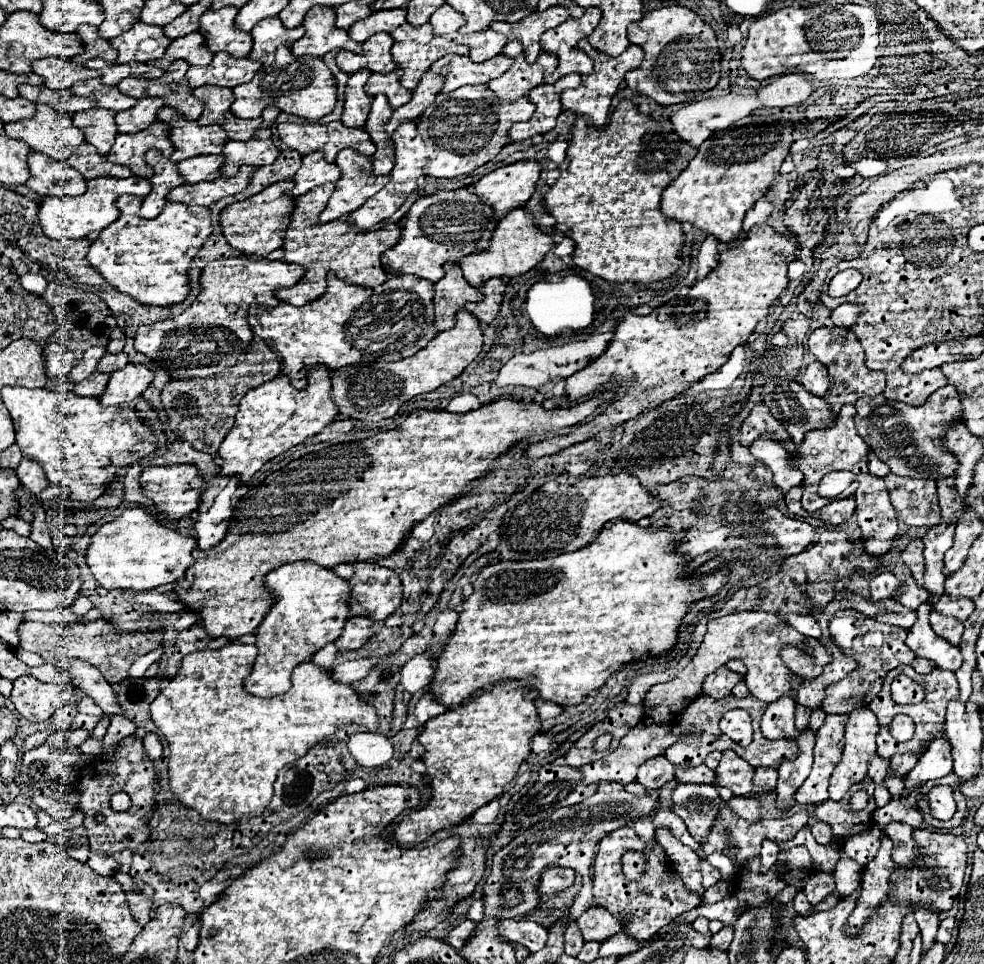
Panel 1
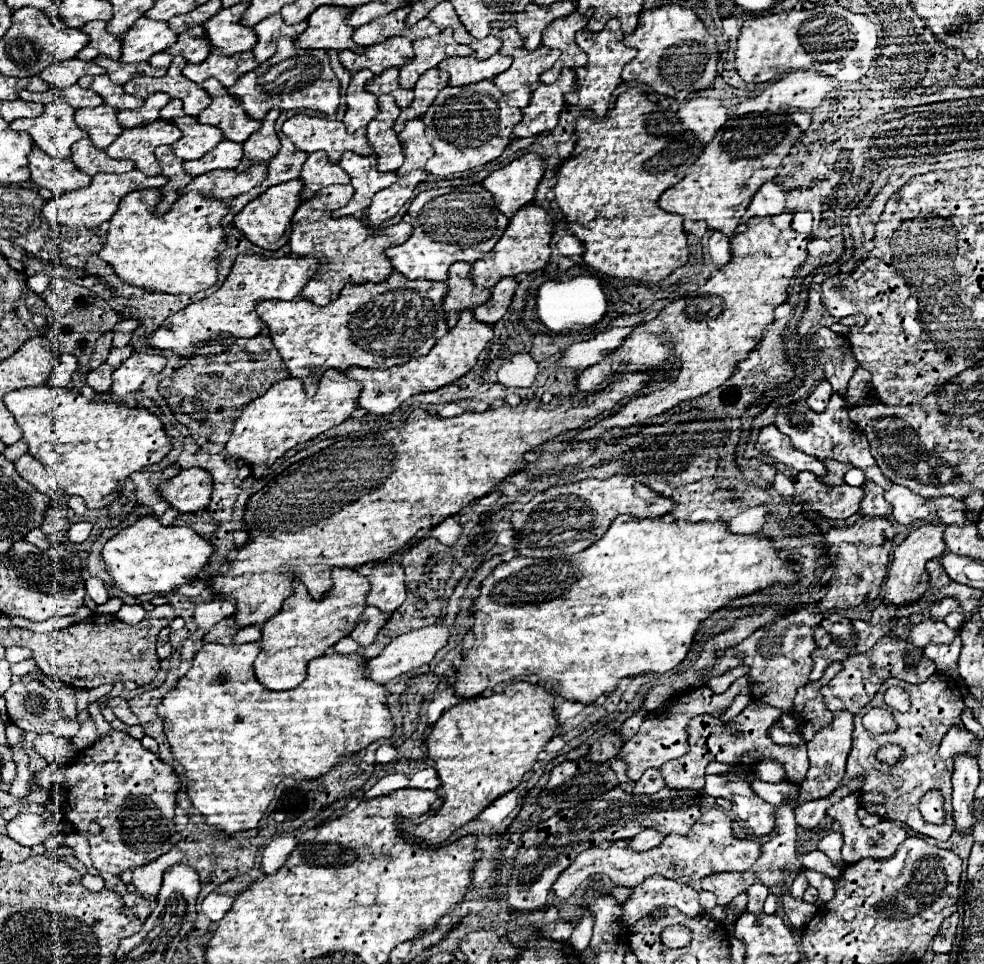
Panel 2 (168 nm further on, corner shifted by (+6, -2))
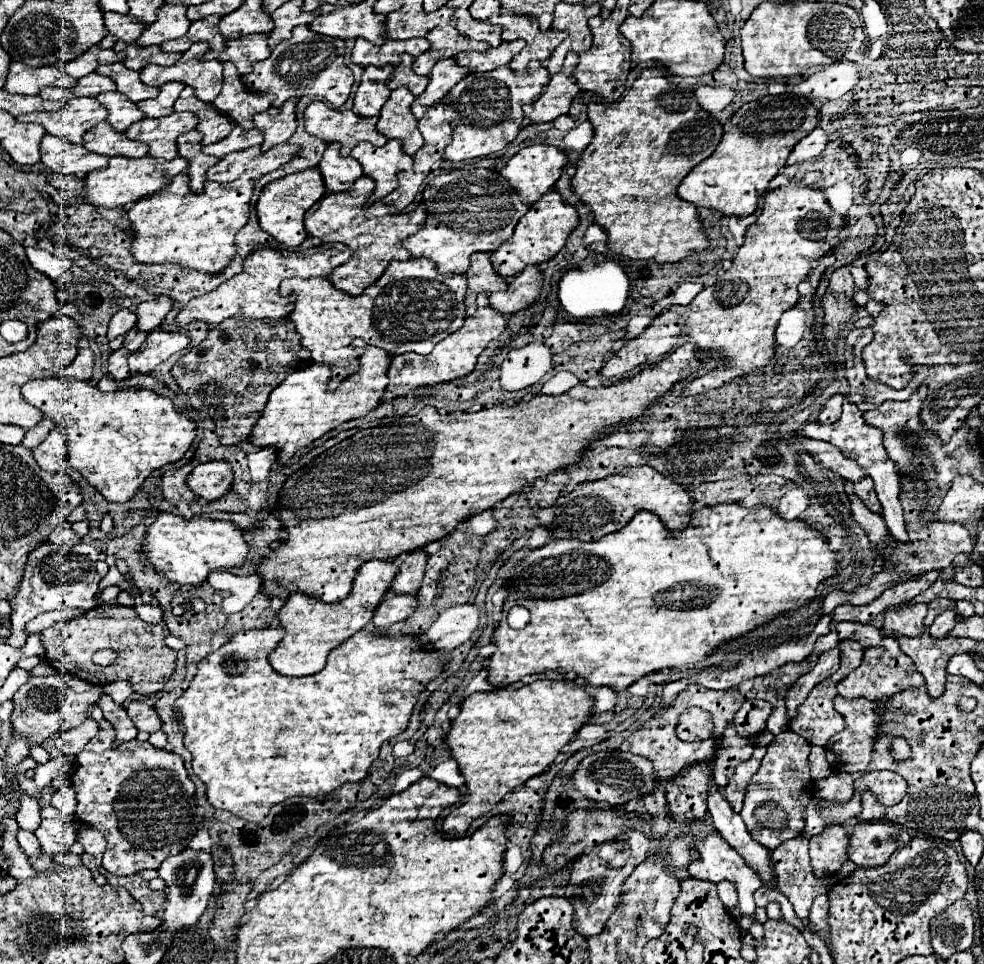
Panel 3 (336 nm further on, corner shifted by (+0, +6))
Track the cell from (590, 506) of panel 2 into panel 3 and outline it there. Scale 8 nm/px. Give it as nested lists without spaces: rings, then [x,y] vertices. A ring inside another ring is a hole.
[[[650,466],[630,468],[628,474],[614,474],[596,482],[578,484],[574,492],[558,498],[556,506],[536,512],[536,518],[552,532],[554,538],[576,538],[576,540],[598,540],[610,532],[622,530],[636,512],[648,510],[656,514],[668,530],[680,532],[690,526],[694,498],[672,478],[662,476]]]

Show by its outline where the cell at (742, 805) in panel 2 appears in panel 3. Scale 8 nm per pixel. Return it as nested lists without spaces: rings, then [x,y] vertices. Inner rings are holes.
[[[784,730],[768,746],[760,770],[748,784],[748,792],[740,816],[748,832],[754,836],[754,840],[766,846],[768,850],[774,850],[782,842],[802,834],[802,828],[806,824],[804,822],[806,804],[810,802],[810,796],[814,796],[814,782],[810,778],[808,754],[810,754],[810,744],[802,740],[802,736],[798,736],[796,732]]]

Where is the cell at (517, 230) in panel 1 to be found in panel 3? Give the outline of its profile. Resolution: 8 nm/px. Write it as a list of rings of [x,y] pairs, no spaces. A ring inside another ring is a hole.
[[[550,190],[538,202],[534,202],[530,210],[522,216],[522,220],[514,230],[514,236],[506,244],[502,244],[498,250],[492,252],[494,270],[504,278],[512,278],[530,264],[542,264],[554,258],[566,244],[566,238],[570,236],[570,232],[578,226],[578,222],[580,222],[578,210],[568,202],[564,202],[564,198],[556,190]]]

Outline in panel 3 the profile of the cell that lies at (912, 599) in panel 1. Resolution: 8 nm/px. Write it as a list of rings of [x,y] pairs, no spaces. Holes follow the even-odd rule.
[[[934,600],[934,602],[930,602],[928,604],[928,616],[926,616],[924,624],[930,626],[938,614],[942,614],[946,608],[950,608],[950,604],[952,604],[950,600]]]

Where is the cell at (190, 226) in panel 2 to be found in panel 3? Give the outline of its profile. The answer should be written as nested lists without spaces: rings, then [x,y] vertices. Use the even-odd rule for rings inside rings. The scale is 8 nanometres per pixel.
[[[178,174],[178,176],[174,176],[174,180],[166,188],[134,202],[134,206],[128,210],[128,218],[132,222],[132,236],[134,236],[130,252],[138,262],[180,264],[180,266],[196,268],[196,270],[208,272],[208,274],[214,274],[214,272],[218,274],[230,264],[230,260],[234,258],[234,252],[236,252],[236,242],[234,242],[236,232],[248,222],[254,180],[250,180],[248,176],[242,176],[242,178],[228,182],[228,184],[208,180],[204,188],[206,188],[206,192],[202,192],[202,194],[190,192],[188,176]]]

